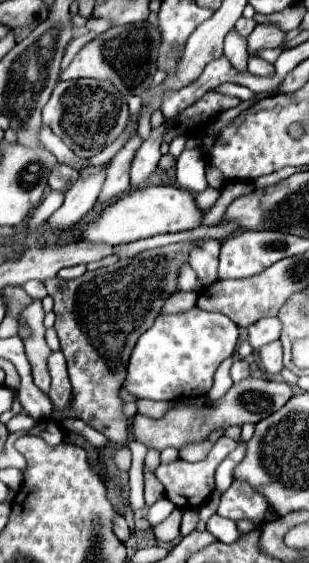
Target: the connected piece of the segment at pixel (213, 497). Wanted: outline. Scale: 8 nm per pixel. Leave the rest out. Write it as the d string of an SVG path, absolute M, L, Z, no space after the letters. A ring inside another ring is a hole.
M214 489L210 494L208 501L199 509L200 519L197 525L198 531L206 530L206 523L208 519L217 512L220 503L221 493Z

